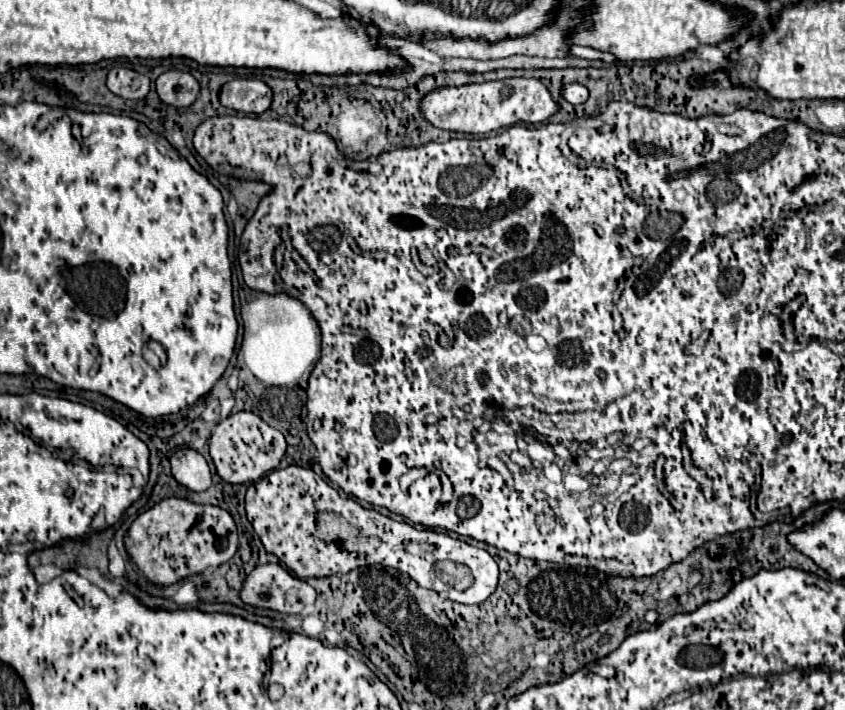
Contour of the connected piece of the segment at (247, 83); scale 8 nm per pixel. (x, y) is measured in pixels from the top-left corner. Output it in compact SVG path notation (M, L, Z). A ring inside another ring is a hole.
M232 80L232 110L244 114L260 114L272 102L270 88L260 80Z

